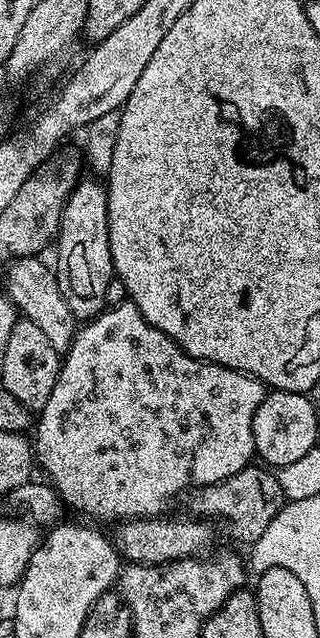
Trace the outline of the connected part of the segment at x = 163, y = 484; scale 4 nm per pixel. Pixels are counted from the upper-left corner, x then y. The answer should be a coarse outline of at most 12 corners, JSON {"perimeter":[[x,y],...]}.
{"perimeter":[[132,302],[34,427],[71,510],[160,517],[253,462],[253,375]]}

